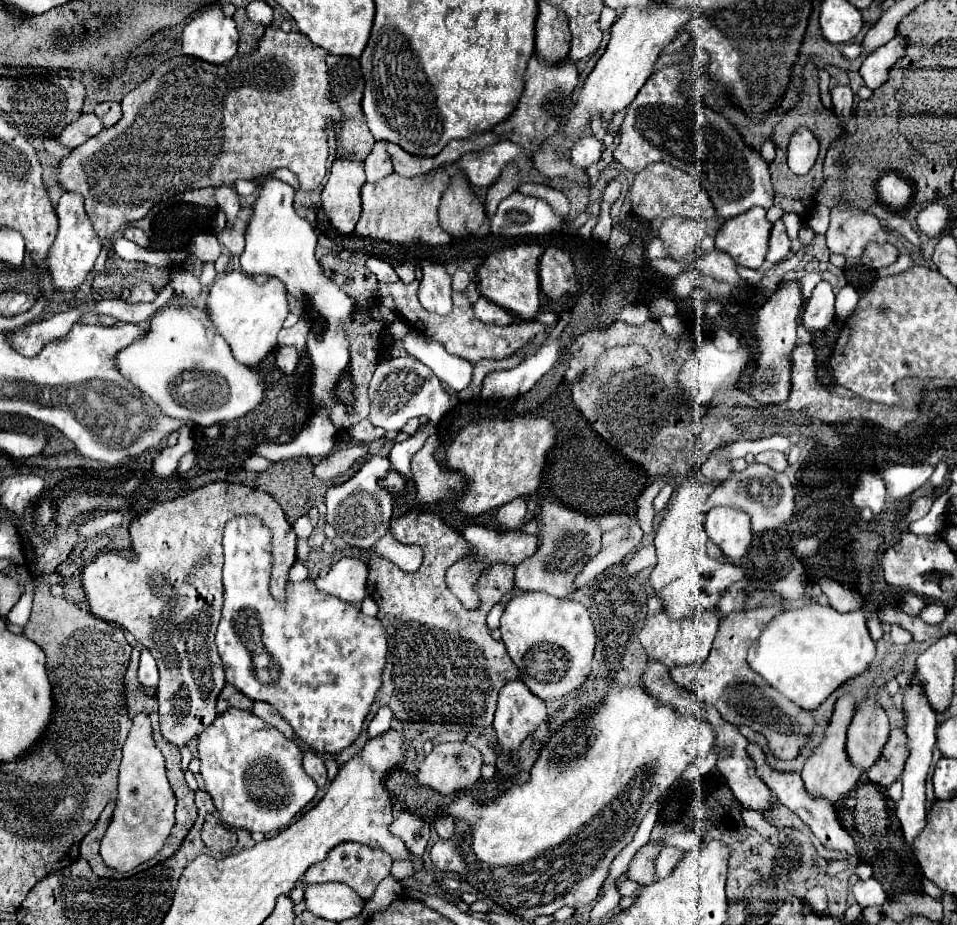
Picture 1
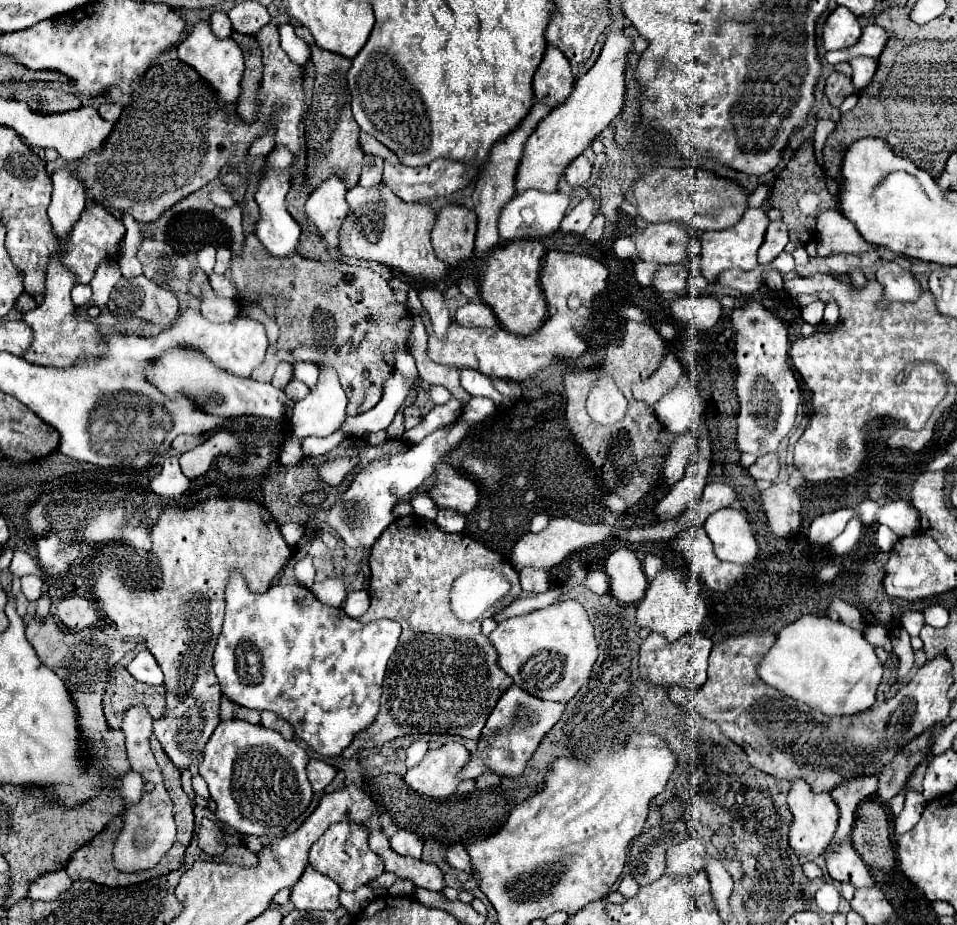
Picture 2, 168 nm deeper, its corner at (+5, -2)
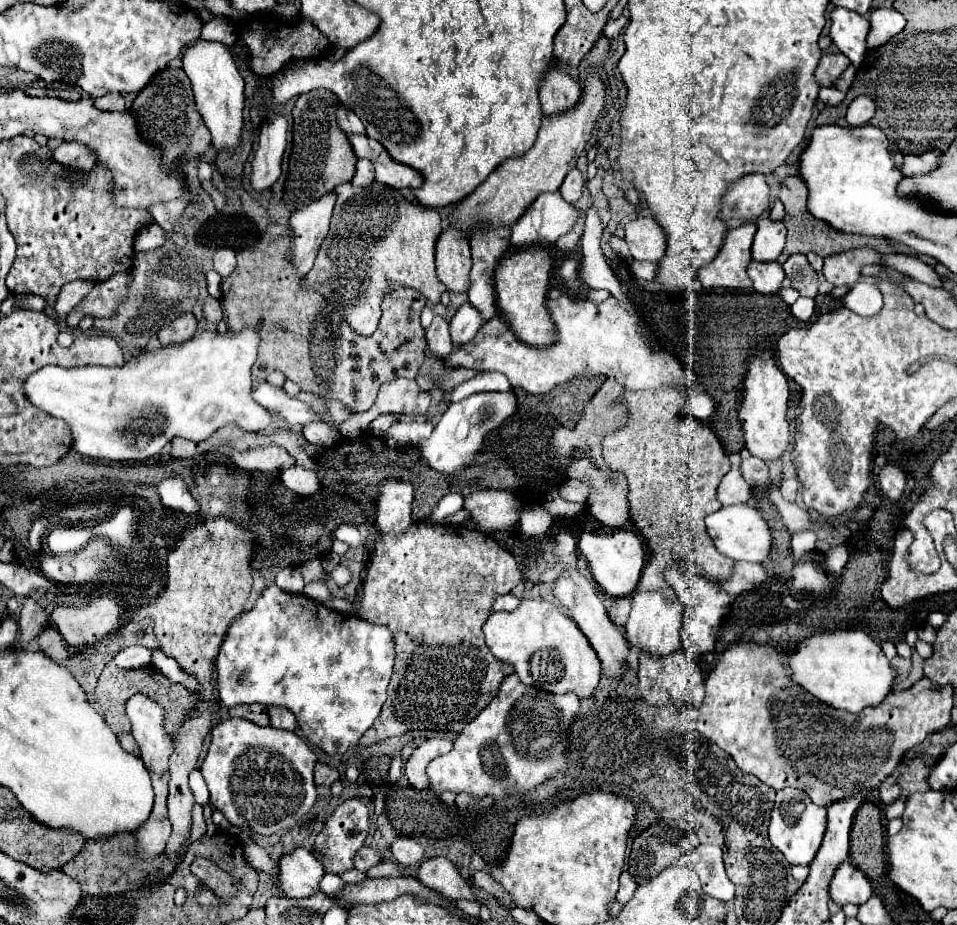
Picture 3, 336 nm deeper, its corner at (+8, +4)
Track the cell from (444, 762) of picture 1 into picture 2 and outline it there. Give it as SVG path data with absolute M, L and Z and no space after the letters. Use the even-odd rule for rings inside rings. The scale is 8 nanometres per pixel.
M452 741L438 749L430 749L416 767L408 769L404 781L418 793L434 799L444 799L454 795L462 783L460 773L466 769L468 761L470 751L462 743Z

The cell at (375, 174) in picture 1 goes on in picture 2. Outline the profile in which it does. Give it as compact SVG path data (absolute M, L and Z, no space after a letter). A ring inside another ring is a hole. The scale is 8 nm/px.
M366 155L364 157L364 165L362 165L362 175L358 185L362 187L372 187L378 185L382 181L382 169L384 169L384 161L380 157L374 155Z

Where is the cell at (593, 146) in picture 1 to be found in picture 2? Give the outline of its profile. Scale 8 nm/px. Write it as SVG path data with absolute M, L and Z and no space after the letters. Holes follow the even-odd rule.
M580 155L578 159L574 159L568 167L566 167L566 181L572 185L572 187L580 187L588 181L590 177L590 171L592 171L592 165L588 161L588 157Z

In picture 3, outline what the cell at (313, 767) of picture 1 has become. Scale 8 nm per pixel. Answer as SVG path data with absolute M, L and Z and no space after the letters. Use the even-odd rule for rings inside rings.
M317 763L317 767L315 767L315 783L317 785L331 787L337 779L339 779L339 773L333 767L329 767L325 763Z

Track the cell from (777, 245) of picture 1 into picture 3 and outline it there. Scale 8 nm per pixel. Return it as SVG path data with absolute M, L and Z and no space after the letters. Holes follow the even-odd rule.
M757 219L757 233L753 239L753 261L771 263L777 261L785 247L785 225L781 221L771 219Z

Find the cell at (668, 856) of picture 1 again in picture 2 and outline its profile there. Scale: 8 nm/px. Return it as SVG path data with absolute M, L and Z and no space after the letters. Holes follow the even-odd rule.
M684 839L666 853L666 875L692 875L704 869L706 847L698 839Z

